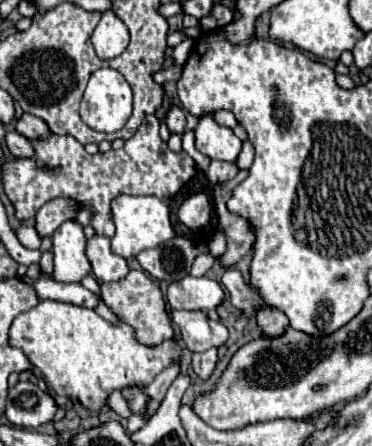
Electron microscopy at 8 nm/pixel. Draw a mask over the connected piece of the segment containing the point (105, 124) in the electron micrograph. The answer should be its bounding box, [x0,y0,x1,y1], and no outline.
[80,68,132,132]

